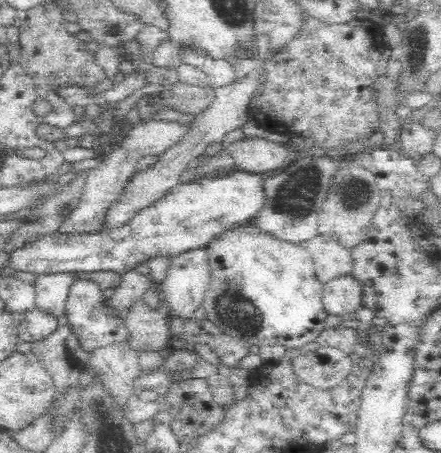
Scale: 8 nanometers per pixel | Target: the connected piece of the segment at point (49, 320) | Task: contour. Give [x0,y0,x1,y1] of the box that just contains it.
[17,308,60,343]

